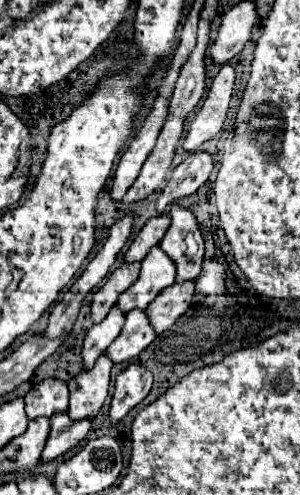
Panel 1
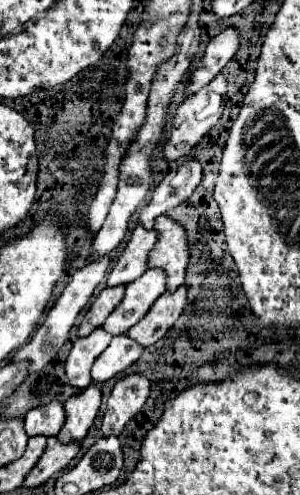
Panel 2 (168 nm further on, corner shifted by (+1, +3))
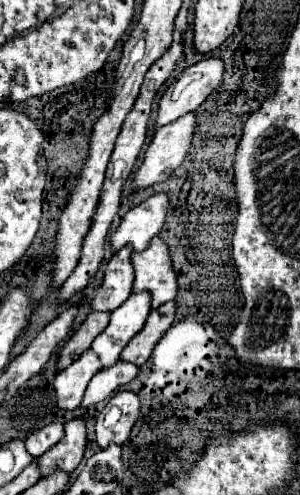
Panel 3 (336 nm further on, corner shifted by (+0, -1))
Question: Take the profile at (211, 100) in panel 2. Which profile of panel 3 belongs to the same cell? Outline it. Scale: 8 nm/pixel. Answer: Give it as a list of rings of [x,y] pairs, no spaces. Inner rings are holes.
[[[188,112],[178,120],[156,130],[140,170],[134,178],[134,190],[164,182],[186,158],[192,146],[192,134],[196,128],[196,112]]]

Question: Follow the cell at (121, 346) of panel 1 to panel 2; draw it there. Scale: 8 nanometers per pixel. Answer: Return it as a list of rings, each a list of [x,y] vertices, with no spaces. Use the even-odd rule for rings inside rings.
[[[115,336],[107,350],[99,356],[99,360],[93,364],[91,370],[91,382],[93,384],[105,384],[107,380],[115,378],[117,374],[125,372],[133,362],[139,360],[143,348],[137,348],[129,336]]]

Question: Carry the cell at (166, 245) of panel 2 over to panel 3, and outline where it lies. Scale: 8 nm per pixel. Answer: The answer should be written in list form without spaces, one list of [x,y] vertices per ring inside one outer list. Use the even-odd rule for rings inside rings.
[[[154,236],[146,250],[132,254],[132,264],[136,272],[134,292],[152,292],[154,308],[176,298],[176,272],[172,266],[168,244],[162,240],[162,236]]]

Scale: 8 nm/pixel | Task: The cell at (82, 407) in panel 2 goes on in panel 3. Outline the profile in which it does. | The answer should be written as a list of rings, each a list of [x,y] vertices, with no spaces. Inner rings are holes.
[[[76,416],[72,420],[68,420],[64,424],[66,434],[64,438],[50,448],[50,452],[44,452],[40,456],[40,468],[42,474],[52,472],[54,468],[62,468],[66,472],[72,472],[86,450],[86,418],[84,416]]]

